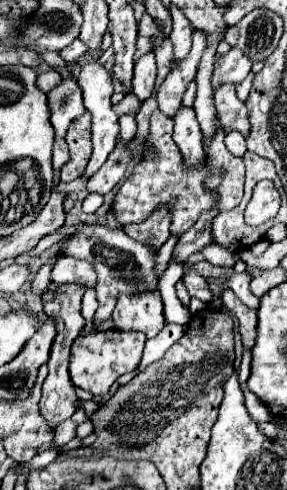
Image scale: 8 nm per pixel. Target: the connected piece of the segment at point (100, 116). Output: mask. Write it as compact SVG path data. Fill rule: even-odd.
M91 59L91 61L83 61L81 63L81 75L77 77L81 89L83 89L83 101L87 111L91 113L91 141L93 141L93 155L91 161L87 163L81 181L87 181L89 177L93 177L99 167L107 161L109 153L115 147L115 139L119 135L119 117L115 115L115 111L111 109L111 95L113 95L113 77L107 73L107 69L101 65L99 59Z

